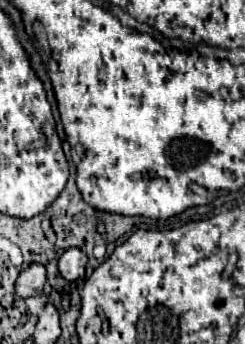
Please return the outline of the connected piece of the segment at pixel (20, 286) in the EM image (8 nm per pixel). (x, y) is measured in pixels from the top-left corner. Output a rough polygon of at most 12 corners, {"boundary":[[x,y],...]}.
{"boundary":[[32,263],[20,273],[16,293],[26,299],[42,295],[46,269]]}

